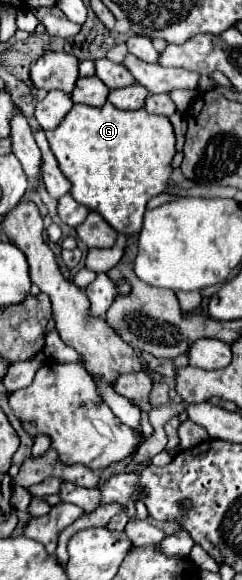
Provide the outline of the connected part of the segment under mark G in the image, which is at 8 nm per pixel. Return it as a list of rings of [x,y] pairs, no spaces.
[[[106,103],[104,107],[90,107],[90,105],[74,105],[72,107],[72,111],[64,117],[64,121],[56,127],[56,129],[52,129],[52,131],[46,131],[46,137],[48,137],[48,143],[50,143],[50,149],[52,149],[52,153],[54,153],[54,157],[58,159],[58,165],[60,165],[60,171],[70,179],[70,183],[72,183],[72,189],[70,189],[70,195],[78,201],[78,203],[82,203],[82,205],[86,205],[86,207],[90,207],[92,211],[96,211],[96,213],[100,213],[118,233],[122,233],[122,235],[126,235],[126,237],[132,237],[132,235],[138,235],[140,233],[140,229],[142,229],[142,215],[144,215],[144,211],[146,211],[146,203],[148,203],[148,199],[152,199],[154,195],[160,195],[160,193],[164,193],[168,187],[170,187],[170,179],[172,179],[172,157],[174,157],[174,153],[176,153],[176,139],[174,139],[174,131],[172,131],[172,125],[170,125],[170,121],[168,121],[168,117],[162,117],[162,115],[150,115],[150,113],[146,113],[144,109],[136,109],[136,111],[120,111],[120,109],[116,109],[114,105],[110,105],[110,103]]]

